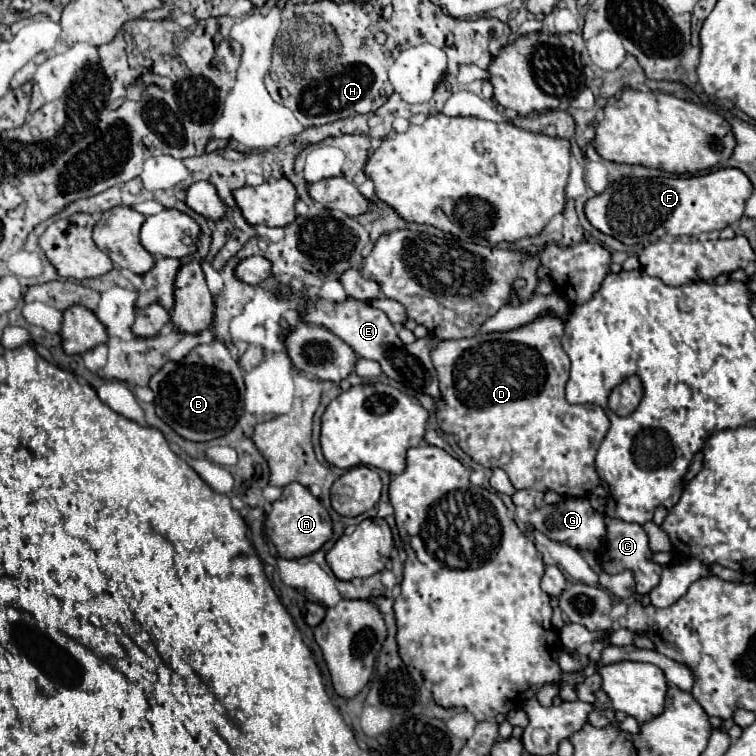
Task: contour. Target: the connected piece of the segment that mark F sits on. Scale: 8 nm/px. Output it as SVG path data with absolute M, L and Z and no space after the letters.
M721 168L689 178L625 178L587 200L585 214L599 232L623 244L639 244L645 238L699 236L703 232L723 230L741 220L751 194L751 180L737 168Z

